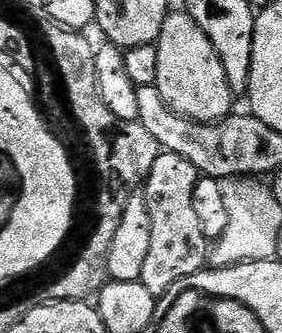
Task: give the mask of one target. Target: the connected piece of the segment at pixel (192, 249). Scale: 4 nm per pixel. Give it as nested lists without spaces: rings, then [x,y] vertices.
[[[163,152],[151,167],[143,183],[147,200],[147,213],[151,215],[151,249],[143,263],[141,283],[153,298],[159,299],[171,284],[183,280],[183,276],[197,274],[206,269],[211,253],[211,239],[203,236],[199,224],[199,212],[195,212],[195,184],[199,175],[191,160]]]

